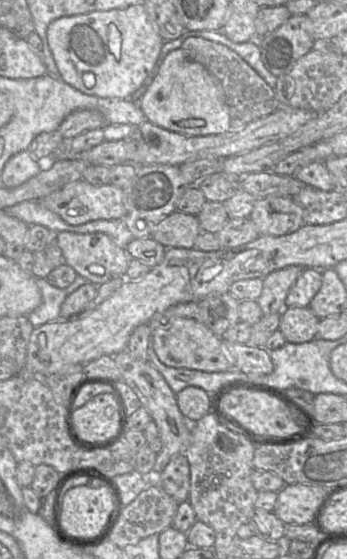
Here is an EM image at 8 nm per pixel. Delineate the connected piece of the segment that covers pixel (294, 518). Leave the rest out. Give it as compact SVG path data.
M304 484L285 485L273 513L286 525L310 524L327 488Z

